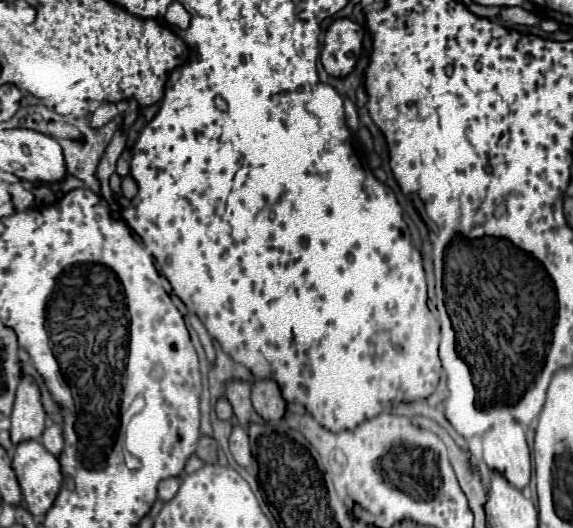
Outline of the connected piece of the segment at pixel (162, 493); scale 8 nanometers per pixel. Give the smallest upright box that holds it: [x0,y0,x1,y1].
[158,478,180,502]

